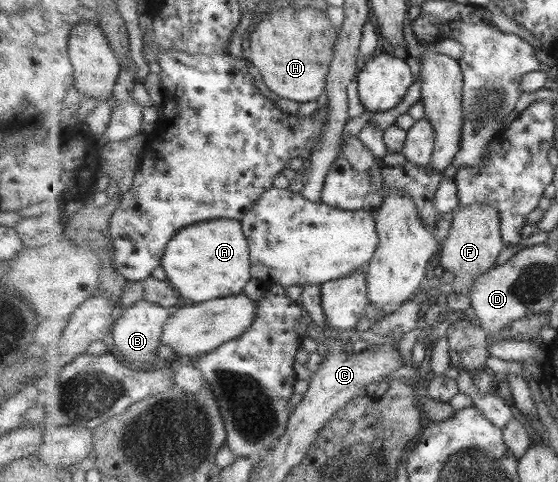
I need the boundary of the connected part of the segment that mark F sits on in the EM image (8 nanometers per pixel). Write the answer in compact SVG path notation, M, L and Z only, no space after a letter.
M483 203L458 209L454 213L449 235L443 244L441 266L454 275L453 291L457 295L463 294L470 297L470 286L476 282L476 279L496 267L494 263L498 255L507 246L503 239L498 209L493 205L483 205Z

